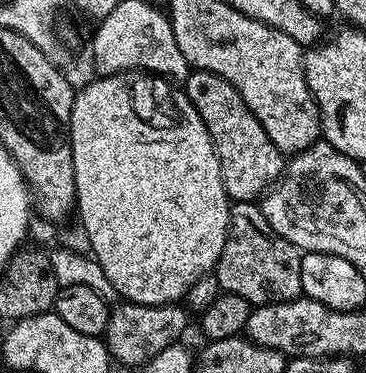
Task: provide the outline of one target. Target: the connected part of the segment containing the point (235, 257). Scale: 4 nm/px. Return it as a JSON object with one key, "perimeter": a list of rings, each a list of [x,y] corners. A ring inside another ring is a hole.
{"perimeter":[[[237,202],[229,210],[229,229],[217,260],[215,275],[222,293],[235,294],[251,306],[282,304],[302,295],[302,255],[300,248],[271,230],[267,218],[256,203]]]}

